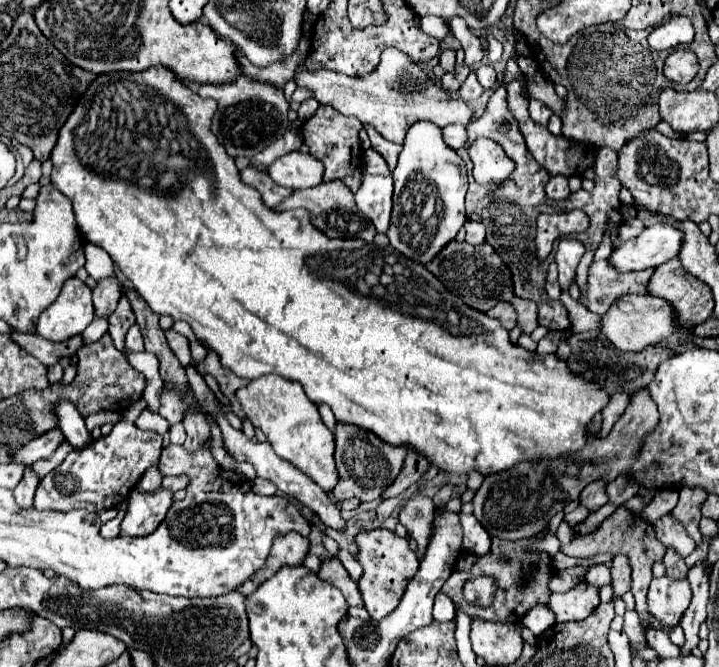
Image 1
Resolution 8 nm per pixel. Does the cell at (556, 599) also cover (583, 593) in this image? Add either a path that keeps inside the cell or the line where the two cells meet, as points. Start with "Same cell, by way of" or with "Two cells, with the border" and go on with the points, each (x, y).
Same cell, by way of (569, 597)

